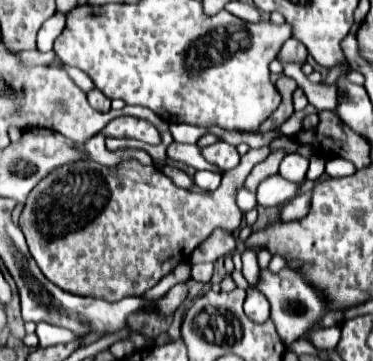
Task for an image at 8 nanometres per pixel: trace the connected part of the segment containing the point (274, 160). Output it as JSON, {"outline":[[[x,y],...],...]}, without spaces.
{"outline":[[[273,150],[261,164],[257,164],[257,166],[251,170],[251,174],[249,174],[247,180],[245,180],[245,186],[247,186],[251,192],[255,192],[261,180],[265,180],[265,178],[277,174],[279,164],[281,164],[281,160],[283,160],[285,154],[287,154],[285,150]]]}

